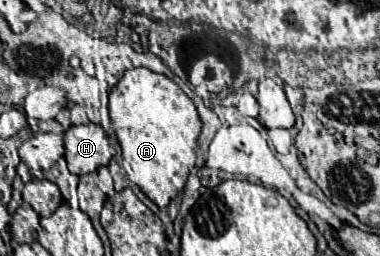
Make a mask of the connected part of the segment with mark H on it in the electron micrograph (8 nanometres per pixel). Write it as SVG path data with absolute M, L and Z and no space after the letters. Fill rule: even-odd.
M72 125L64 133L66 161L68 169L74 175L94 173L98 167L104 167L114 157L114 149L100 125Z

